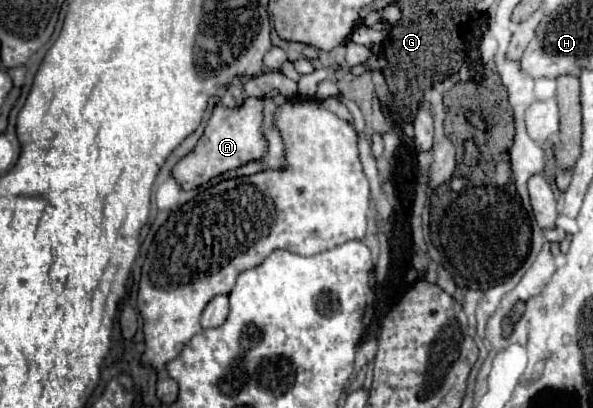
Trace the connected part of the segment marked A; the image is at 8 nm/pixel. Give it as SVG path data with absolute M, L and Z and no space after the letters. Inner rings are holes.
M246 98L246 104L238 108L216 106L196 148L172 168L172 176L182 186L182 190L192 190L228 170L240 168L252 160L260 160L266 154L266 148L268 144L264 140L262 128L262 100Z

